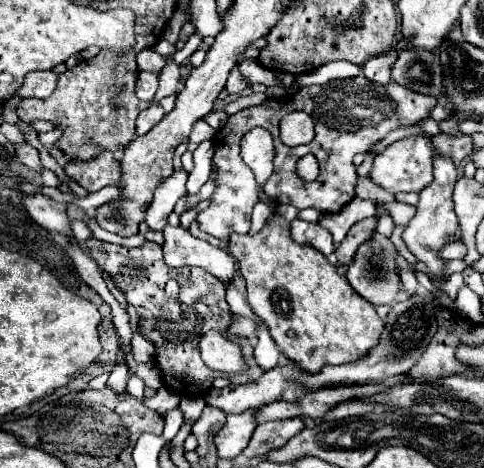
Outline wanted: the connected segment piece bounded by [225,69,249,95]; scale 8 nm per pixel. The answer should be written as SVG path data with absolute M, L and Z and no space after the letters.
M233 69L231 71L231 75L229 75L229 81L227 81L227 91L233 95L233 93L239 93L239 91L243 91L245 87L249 85L249 81L239 73L239 69Z

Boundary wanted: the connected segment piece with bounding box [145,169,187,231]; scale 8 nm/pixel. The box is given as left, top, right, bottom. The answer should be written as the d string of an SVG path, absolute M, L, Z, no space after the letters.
M175 169L173 175L161 187L155 189L155 197L145 213L145 223L151 229L163 231L163 227L167 225L167 217L173 213L175 203L187 195L185 183L187 183L187 171Z

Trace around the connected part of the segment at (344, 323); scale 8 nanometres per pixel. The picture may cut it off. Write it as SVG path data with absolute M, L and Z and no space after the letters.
M271 215L257 235L235 233L229 239L229 251L237 259L239 273L247 283L247 301L253 313L265 321L277 347L307 373L319 373L319 369L325 365L363 359L379 343L385 327L383 319L375 313L375 307L349 285L337 267L327 261L323 253L307 249L307 245L295 245L287 233L289 223L279 215Z

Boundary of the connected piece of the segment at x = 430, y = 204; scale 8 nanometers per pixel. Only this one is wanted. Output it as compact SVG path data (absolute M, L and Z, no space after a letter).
M445 155L433 157L433 181L431 181L431 185L427 185L419 193L417 215L409 221L409 225L403 231L403 241L407 243L409 251L417 257L417 261L423 261L429 267L429 271L435 275L435 279L439 283L443 283L441 273L443 273L443 267L445 267L445 261L439 257L439 249L445 243L449 243L449 235L457 233L457 229L459 229L455 209L453 209L453 199L451 199L457 175L459 175L459 171L449 157L445 157Z

